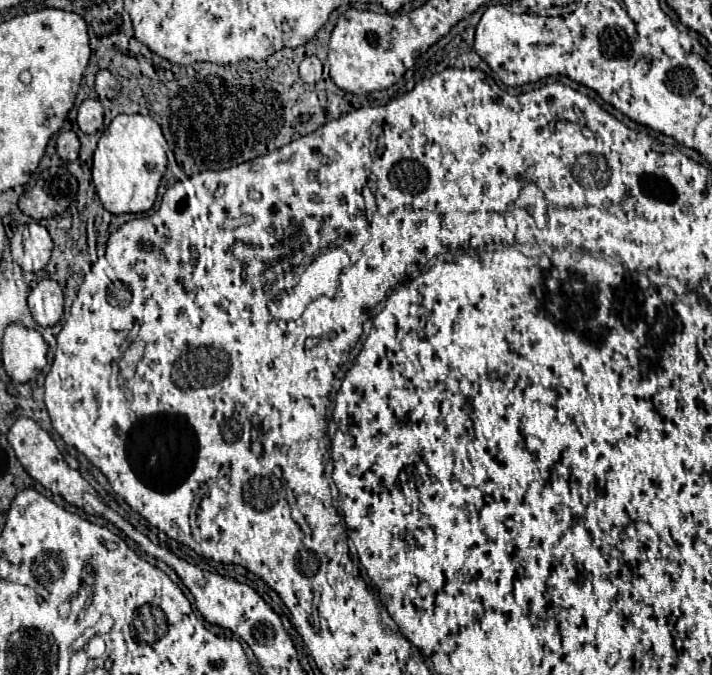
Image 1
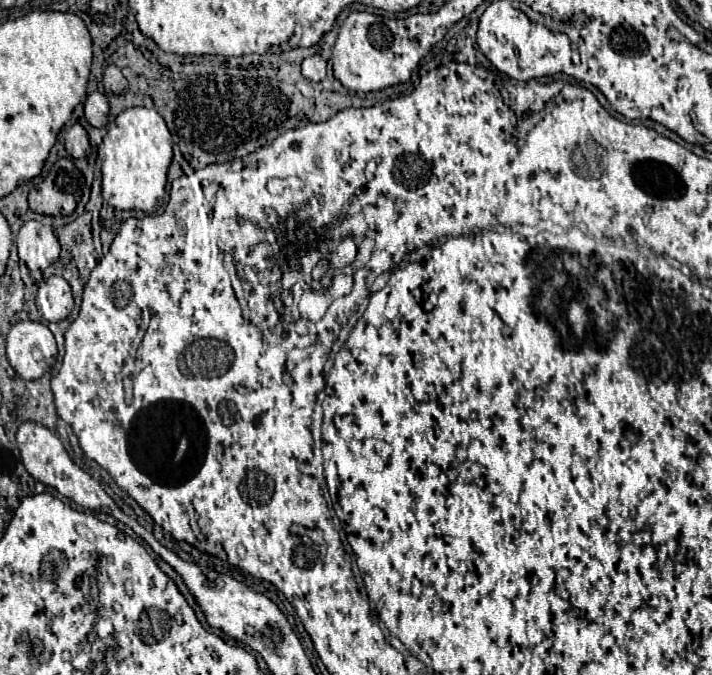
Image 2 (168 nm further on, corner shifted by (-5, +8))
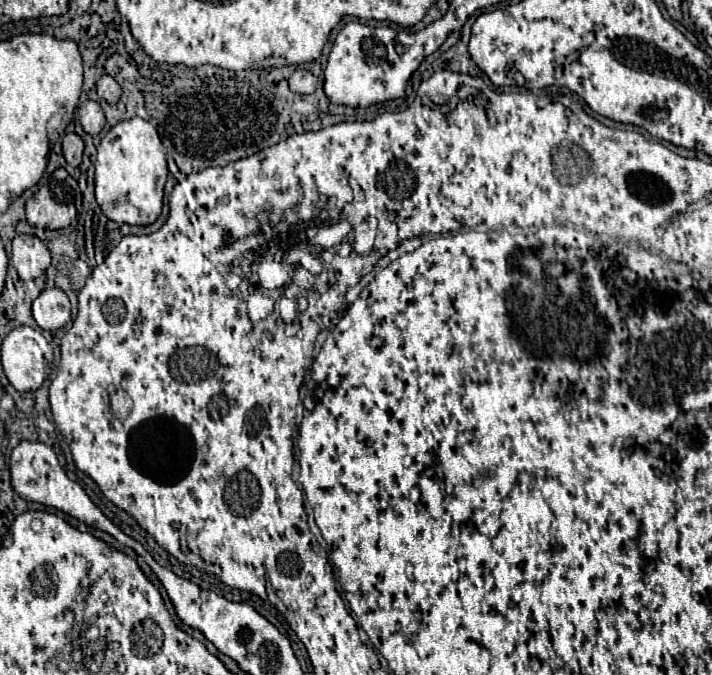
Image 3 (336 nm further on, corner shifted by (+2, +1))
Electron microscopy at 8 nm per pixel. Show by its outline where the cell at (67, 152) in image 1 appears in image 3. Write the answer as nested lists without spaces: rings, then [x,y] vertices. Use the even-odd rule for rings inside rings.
[[[66,134],[62,140],[62,154],[70,166],[78,166],[82,162],[82,152],[84,152],[84,142],[78,134]]]

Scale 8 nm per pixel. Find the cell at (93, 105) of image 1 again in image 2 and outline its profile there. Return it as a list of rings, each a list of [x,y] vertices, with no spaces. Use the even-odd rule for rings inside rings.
[[[91,93],[85,101],[85,119],[93,127],[105,127],[109,121],[109,103],[103,93]]]

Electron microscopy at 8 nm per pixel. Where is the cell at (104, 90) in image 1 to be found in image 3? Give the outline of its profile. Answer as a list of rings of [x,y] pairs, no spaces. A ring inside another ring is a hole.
[[[102,76],[98,80],[96,88],[98,88],[98,96],[102,100],[106,100],[108,104],[116,104],[118,98],[120,98],[120,94],[122,94],[122,88],[118,86],[118,82],[112,76]]]

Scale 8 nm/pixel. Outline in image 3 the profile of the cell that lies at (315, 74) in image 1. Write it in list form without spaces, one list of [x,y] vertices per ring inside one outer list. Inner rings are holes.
[[[298,68],[290,76],[290,90],[296,94],[312,94],[316,86],[318,86],[318,78],[306,68]]]

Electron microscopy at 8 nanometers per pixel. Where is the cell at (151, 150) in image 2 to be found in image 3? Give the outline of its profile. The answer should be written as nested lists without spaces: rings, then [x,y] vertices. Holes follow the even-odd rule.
[[[130,118],[118,122],[102,138],[98,146],[95,166],[95,198],[100,210],[114,222],[152,224],[162,210],[162,196],[166,184],[166,150],[156,128],[144,118]]]

